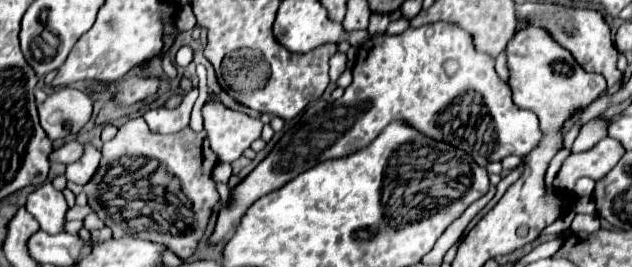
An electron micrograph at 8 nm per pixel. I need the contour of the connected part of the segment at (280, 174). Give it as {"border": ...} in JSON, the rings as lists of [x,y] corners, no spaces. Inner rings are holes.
{"border":[[[436,21],[416,29],[410,27],[400,35],[384,33],[370,37],[366,43],[358,47],[358,57],[352,67],[352,75],[354,75],[352,85],[344,91],[344,95],[338,101],[324,103],[322,99],[318,99],[310,103],[306,107],[306,113],[300,117],[298,125],[286,131],[282,141],[278,141],[278,147],[274,147],[272,153],[232,191],[230,205],[220,209],[214,235],[210,237],[212,245],[216,245],[220,239],[232,233],[236,223],[240,223],[242,215],[246,213],[246,209],[262,195],[280,189],[290,179],[312,169],[320,161],[356,153],[358,149],[370,145],[388,123],[398,119],[408,121],[408,125],[414,125],[414,129],[426,133],[436,141],[446,141],[466,153],[472,153],[476,163],[482,167],[486,167],[490,161],[502,161],[506,155],[514,153],[518,157],[524,157],[524,153],[530,153],[530,149],[534,149],[534,145],[538,145],[538,141],[542,139],[538,117],[514,105],[510,85],[506,85],[494,71],[494,59],[488,53],[478,51],[474,47],[472,35],[454,23]]]}

